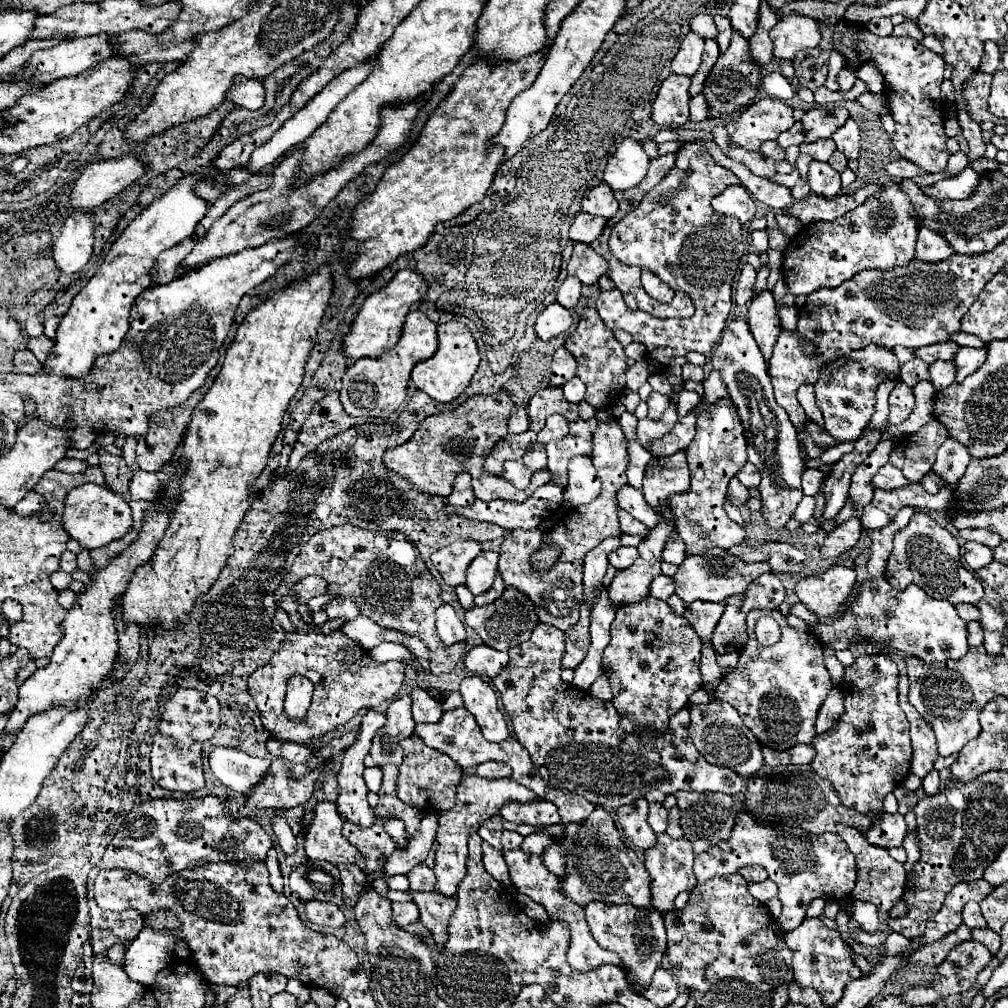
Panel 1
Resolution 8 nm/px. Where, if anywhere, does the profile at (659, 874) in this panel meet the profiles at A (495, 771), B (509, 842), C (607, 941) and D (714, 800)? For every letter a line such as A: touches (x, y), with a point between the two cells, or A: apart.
A: apart
B: apart
C: touches (657, 909)
D: touches (690, 843)

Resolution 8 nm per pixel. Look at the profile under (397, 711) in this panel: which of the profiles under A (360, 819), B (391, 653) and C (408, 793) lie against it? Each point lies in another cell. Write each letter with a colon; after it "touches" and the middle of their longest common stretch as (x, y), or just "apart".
A: touches (378, 732)
B: apart
C: touches (401, 748)

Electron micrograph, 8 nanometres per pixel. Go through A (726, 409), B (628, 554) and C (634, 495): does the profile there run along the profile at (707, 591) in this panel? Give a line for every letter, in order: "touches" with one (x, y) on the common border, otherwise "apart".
A: touches (708, 550)
B: apart
C: apart

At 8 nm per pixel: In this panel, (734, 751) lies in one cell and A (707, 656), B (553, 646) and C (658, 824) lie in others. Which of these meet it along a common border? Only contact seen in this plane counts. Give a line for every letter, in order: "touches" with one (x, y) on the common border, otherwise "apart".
A: apart
B: touches (702, 755)
C: apart

